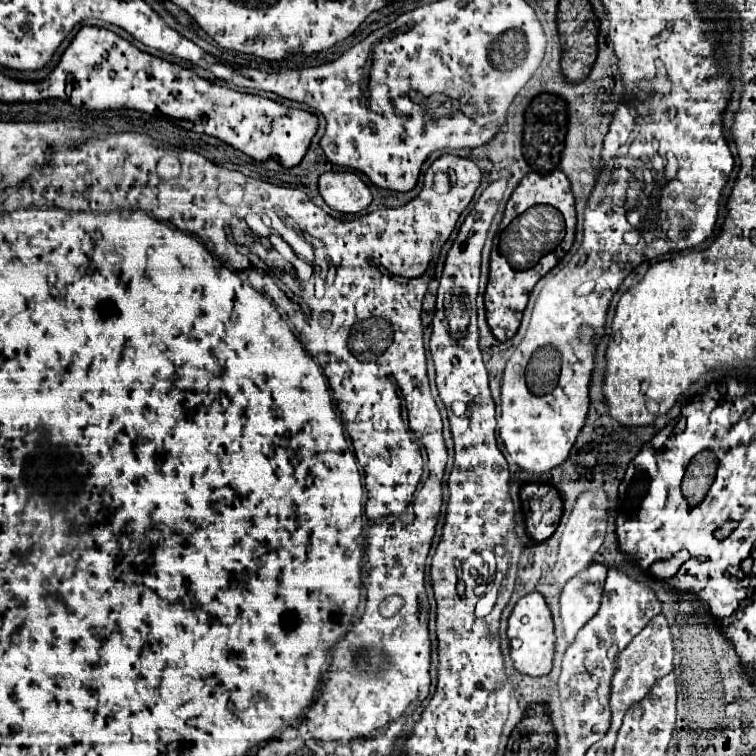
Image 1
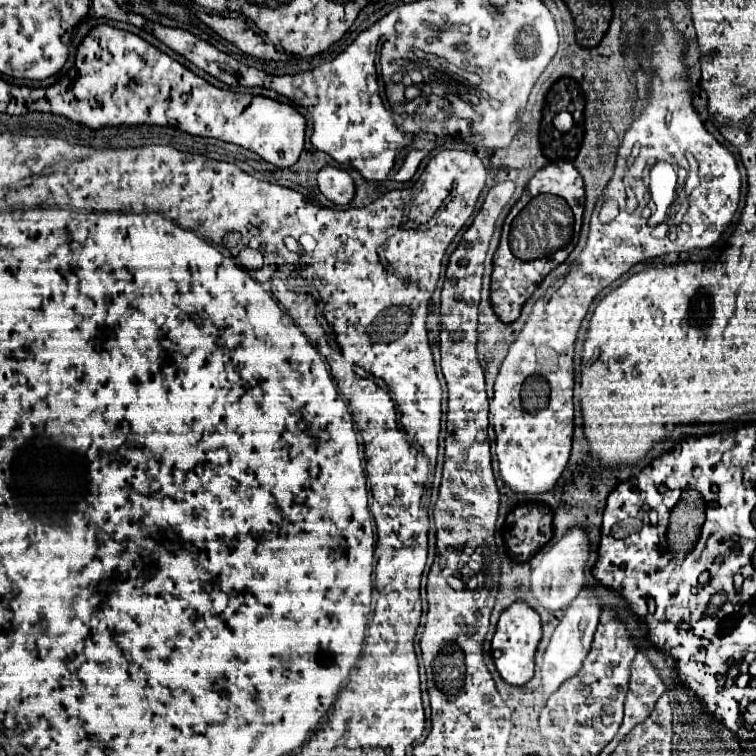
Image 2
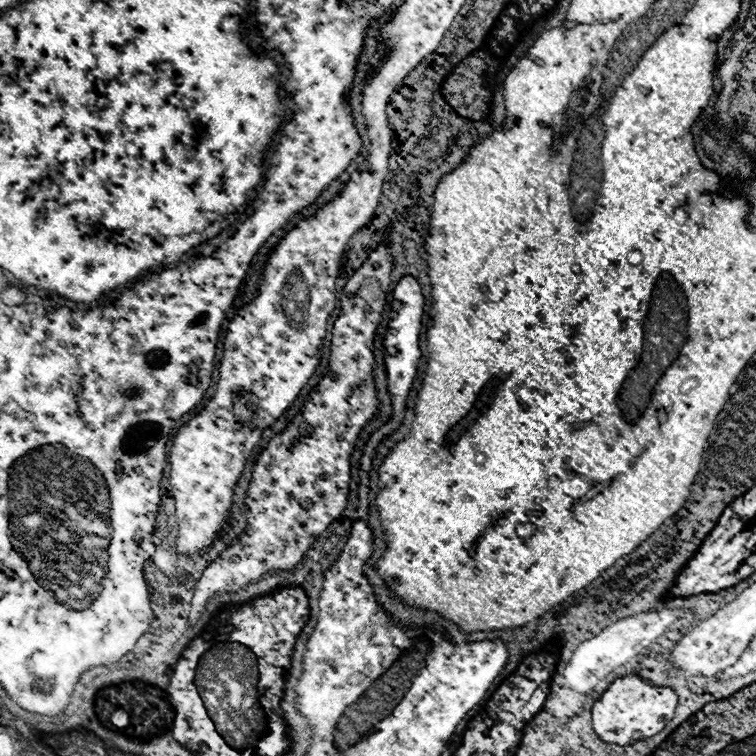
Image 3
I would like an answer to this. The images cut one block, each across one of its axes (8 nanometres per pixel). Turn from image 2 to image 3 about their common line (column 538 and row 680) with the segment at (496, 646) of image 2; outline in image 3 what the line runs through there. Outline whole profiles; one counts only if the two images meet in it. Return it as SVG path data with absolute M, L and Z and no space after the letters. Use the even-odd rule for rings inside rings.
M638 676L618 678L604 696L592 708L592 726L602 742L630 746L634 742L634 732L638 730L638 740L656 736L672 718L676 710L678 696L670 688L652 688L644 684Z

